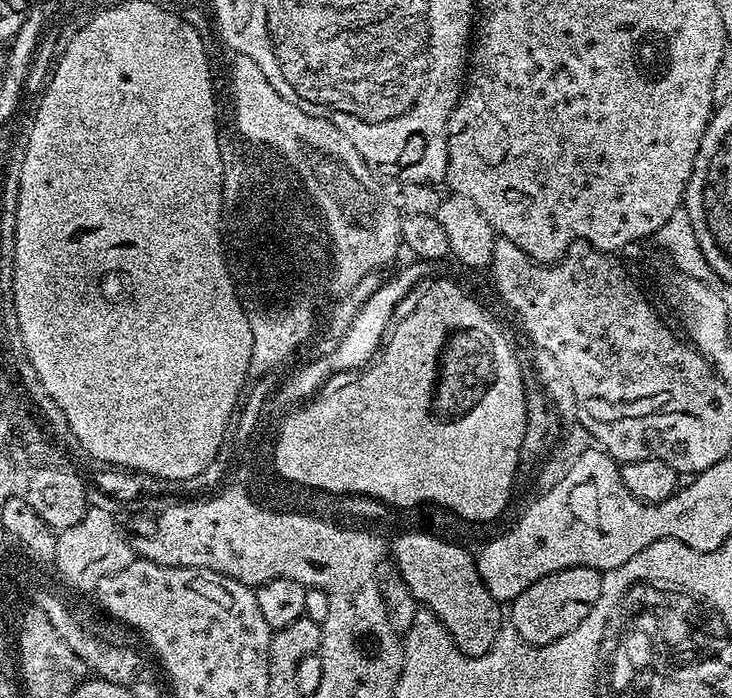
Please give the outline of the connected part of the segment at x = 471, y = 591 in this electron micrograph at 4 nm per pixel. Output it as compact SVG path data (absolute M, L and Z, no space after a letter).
M404 532L396 541L391 541L390 556L396 559L396 568L399 579L404 581L409 594L417 605L423 606L427 611L433 612L442 622L444 629L452 635L452 640L464 653L465 657L485 656L492 643L498 638L502 617L500 617L501 601L495 600L486 590L486 586L480 577L480 571L476 569L476 561L473 553L468 553L460 544L451 544L451 539L440 534L426 532Z

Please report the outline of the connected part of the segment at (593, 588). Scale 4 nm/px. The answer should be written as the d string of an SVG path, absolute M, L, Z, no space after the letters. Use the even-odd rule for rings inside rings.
M563 568L546 574L546 578L538 578L534 586L526 586L526 590L511 601L510 623L530 645L553 644L558 638L570 634L570 630L574 630L574 626L578 626L578 622L590 614L594 602L598 602L598 594L602 594L602 573L599 568Z

